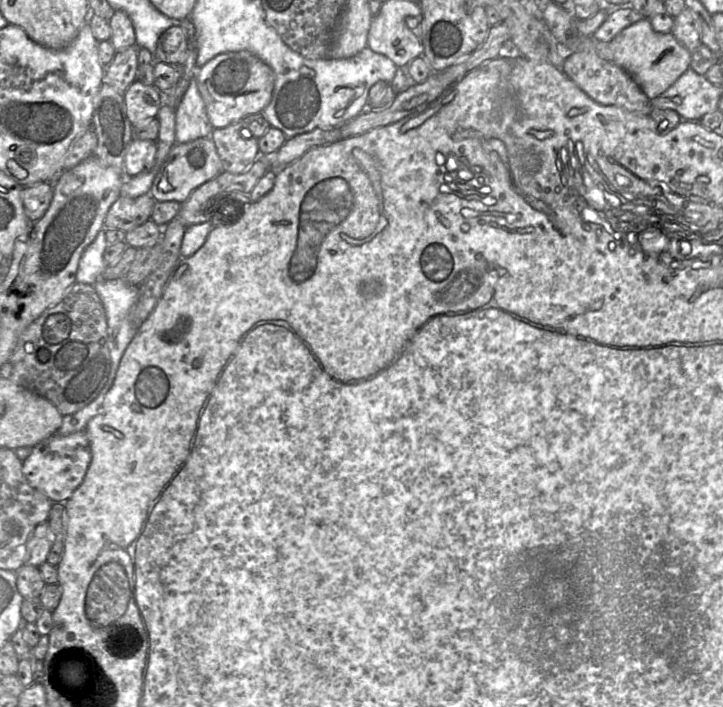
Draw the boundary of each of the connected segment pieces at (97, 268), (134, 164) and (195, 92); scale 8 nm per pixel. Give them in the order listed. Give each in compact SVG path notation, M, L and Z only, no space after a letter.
M105 227L97 234L94 241L84 250L79 260L76 282L93 285L106 268L104 252L108 245L105 236Z
M133 139L124 158L125 177L150 171L155 164L156 153L156 141Z
M194 77L175 108L176 143L183 144L209 137L213 129Z

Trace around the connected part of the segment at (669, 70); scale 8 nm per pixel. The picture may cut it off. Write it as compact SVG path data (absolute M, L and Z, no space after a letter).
M642 19L623 29L609 43L612 63L623 68L652 100L666 91L687 69L692 54L671 33L657 33L649 19Z

